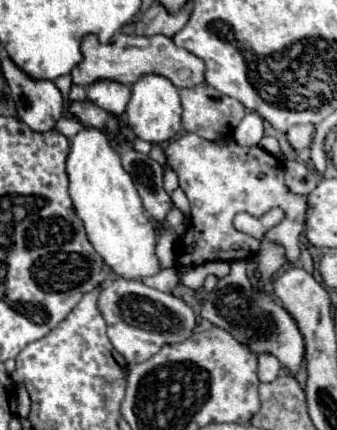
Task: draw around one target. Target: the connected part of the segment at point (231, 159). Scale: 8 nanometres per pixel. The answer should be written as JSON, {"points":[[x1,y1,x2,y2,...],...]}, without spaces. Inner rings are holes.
{"points":[[183,134,181,138,173,140,167,148,165,154,169,158,169,166,177,172,179,176,179,186,183,188,183,192,189,198,191,204,191,224,187,228,187,232,177,240,177,270,179,272,189,272,201,264,205,264,207,260,239,260,239,258,247,258,251,252,259,252,261,242,249,234,239,232,233,226,233,218,239,212,247,212,255,218,261,218,263,214,267,214,271,208,279,206,285,210,285,218,273,226,271,230,265,232,265,238,281,244,285,248,285,258,289,264,293,264,295,260,299,260,301,256,301,248,299,248,299,236,305,228,305,218,307,218,307,196,301,194,293,194,283,178,283,164,269,152,265,152,259,146,253,148,245,148,239,144,215,144,203,138,197,138,197,134]]}

